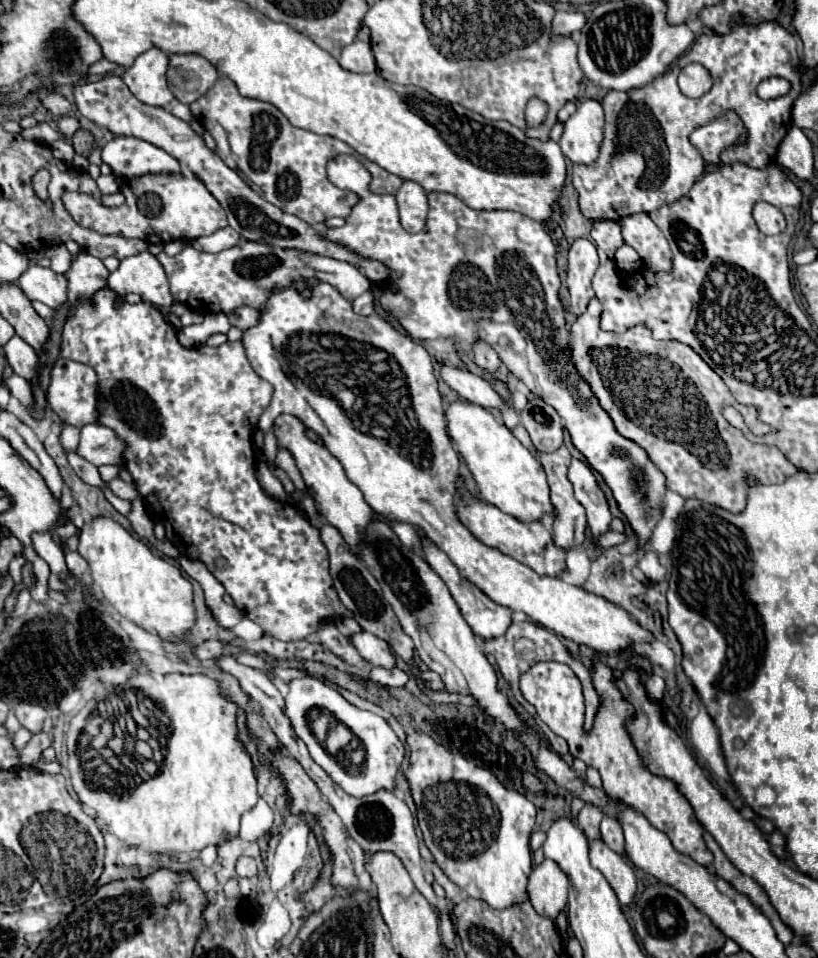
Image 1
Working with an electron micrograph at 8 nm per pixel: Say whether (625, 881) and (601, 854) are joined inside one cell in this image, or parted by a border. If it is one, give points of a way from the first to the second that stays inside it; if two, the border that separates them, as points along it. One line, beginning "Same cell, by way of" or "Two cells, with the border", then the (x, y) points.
Same cell, by way of (617, 863)

